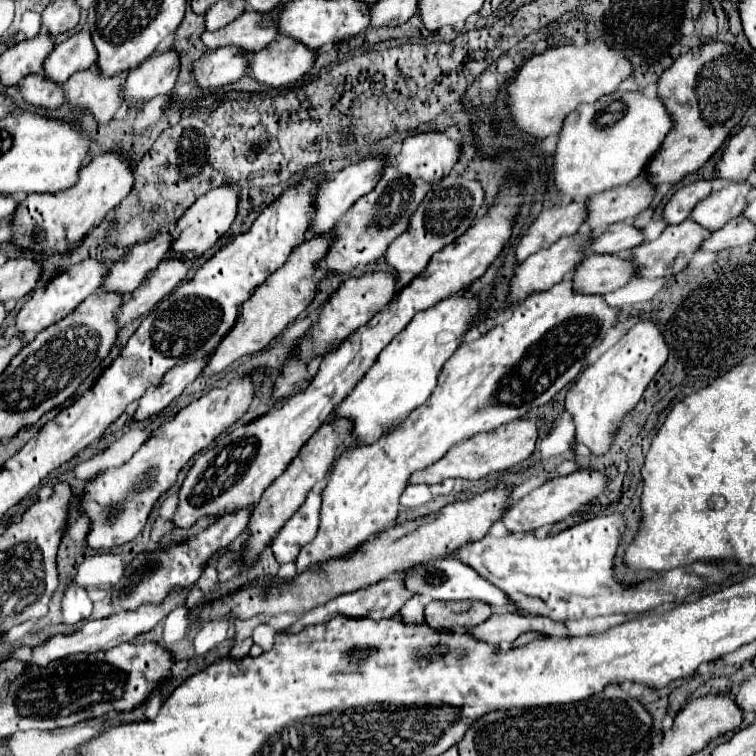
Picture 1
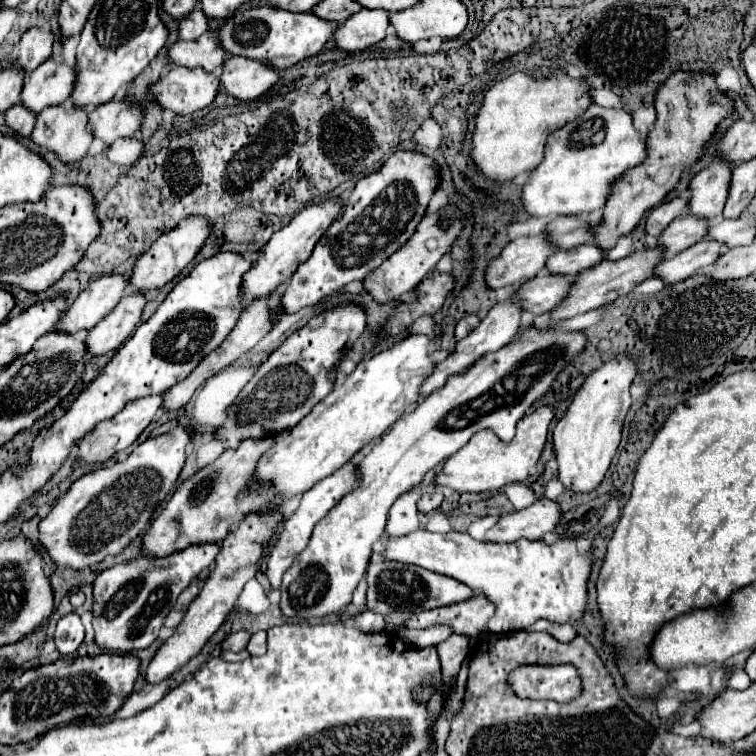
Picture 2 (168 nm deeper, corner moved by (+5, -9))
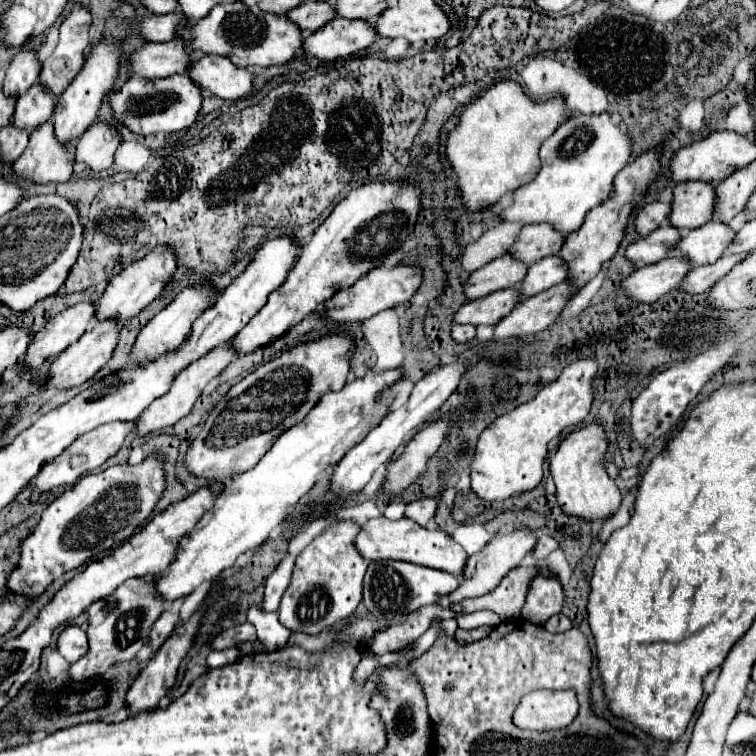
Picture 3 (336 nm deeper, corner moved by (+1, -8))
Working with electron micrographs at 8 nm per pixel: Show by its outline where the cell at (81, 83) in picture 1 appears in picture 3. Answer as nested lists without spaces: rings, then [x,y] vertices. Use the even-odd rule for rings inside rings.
[[[48,120],[30,132],[24,154],[14,162],[14,172],[38,184],[66,182],[72,176],[74,142],[60,142]]]

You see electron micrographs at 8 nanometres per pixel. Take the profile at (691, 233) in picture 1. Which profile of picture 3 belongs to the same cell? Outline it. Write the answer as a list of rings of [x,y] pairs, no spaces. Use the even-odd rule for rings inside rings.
[[[566,280],[546,292],[526,298],[522,306],[516,306],[502,322],[496,324],[494,340],[520,334],[536,334],[552,328],[574,296],[576,290],[572,288],[572,282]]]

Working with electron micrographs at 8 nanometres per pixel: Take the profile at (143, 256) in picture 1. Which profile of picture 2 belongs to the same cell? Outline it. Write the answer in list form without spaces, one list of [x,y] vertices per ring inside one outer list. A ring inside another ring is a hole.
[[[104,275],[92,281],[66,309],[66,315],[62,315],[54,331],[78,335],[80,331],[92,329],[118,305],[118,301],[124,297],[126,287],[128,277],[124,275]]]

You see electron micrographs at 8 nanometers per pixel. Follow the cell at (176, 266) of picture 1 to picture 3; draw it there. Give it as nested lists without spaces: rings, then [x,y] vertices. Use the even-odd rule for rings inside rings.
[[[108,318],[108,320],[96,320],[94,326],[84,332],[84,336],[74,342],[72,346],[68,346],[54,362],[52,362],[52,368],[50,368],[50,380],[48,384],[44,386],[44,390],[48,388],[58,388],[58,390],[66,390],[66,388],[72,388],[72,386],[80,386],[84,384],[86,380],[90,380],[112,356],[118,340],[120,340],[120,320],[118,318]]]

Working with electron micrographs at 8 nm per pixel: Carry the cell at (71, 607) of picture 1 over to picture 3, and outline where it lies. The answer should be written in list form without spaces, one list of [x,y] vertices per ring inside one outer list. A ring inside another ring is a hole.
[[[68,624],[58,638],[58,652],[72,664],[88,650],[86,632],[78,624]]]

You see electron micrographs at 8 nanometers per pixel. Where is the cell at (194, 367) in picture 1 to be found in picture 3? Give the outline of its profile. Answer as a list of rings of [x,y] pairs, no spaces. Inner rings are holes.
[[[128,420],[128,422],[110,422],[110,424],[102,424],[82,436],[78,436],[58,458],[54,458],[50,464],[46,464],[40,474],[34,478],[34,494],[32,500],[38,500],[38,494],[50,488],[58,488],[64,484],[74,484],[80,476],[92,474],[96,472],[108,458],[116,456],[118,450],[124,446],[126,436],[130,436],[136,430],[136,420]]]

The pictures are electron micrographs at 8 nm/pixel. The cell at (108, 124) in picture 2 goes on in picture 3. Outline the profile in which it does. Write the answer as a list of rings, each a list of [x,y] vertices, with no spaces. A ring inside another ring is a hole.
[[[94,122],[76,142],[76,162],[84,162],[94,172],[108,170],[120,142],[122,138],[114,124]]]

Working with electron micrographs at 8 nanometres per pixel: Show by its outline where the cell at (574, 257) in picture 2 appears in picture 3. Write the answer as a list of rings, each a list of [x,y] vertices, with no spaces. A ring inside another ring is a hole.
[[[548,256],[548,258],[544,258],[528,268],[528,274],[526,274],[520,290],[526,296],[534,296],[538,292],[548,290],[550,286],[556,286],[556,284],[568,280],[566,278],[568,274],[570,274],[568,264],[562,258]]]

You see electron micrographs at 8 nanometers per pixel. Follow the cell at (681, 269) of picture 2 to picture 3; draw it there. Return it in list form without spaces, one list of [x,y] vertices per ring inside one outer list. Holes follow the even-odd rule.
[[[672,256],[656,264],[638,268],[622,282],[622,286],[628,290],[630,298],[652,304],[670,290],[676,290],[690,272],[690,268],[692,264],[686,258]]]

